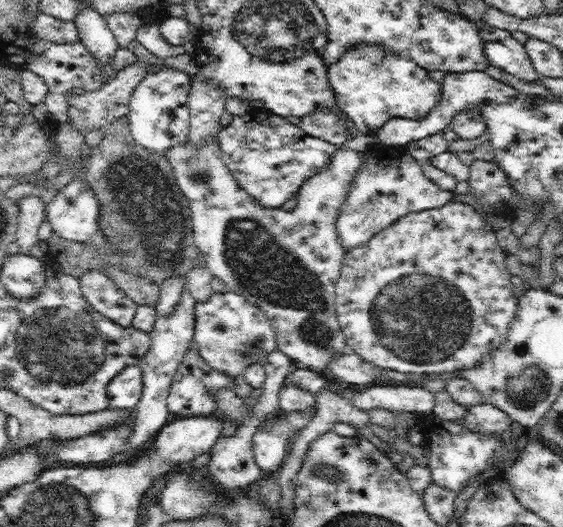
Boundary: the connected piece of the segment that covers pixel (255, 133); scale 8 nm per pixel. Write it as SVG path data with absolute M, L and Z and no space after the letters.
M249 108L243 115L232 116L231 123L218 132L217 140L222 150L222 159L232 176L254 200L266 208L280 208L286 200L296 197L303 182L322 172L337 150L336 145L323 138L308 136L299 125L286 121L285 117L266 108Z

